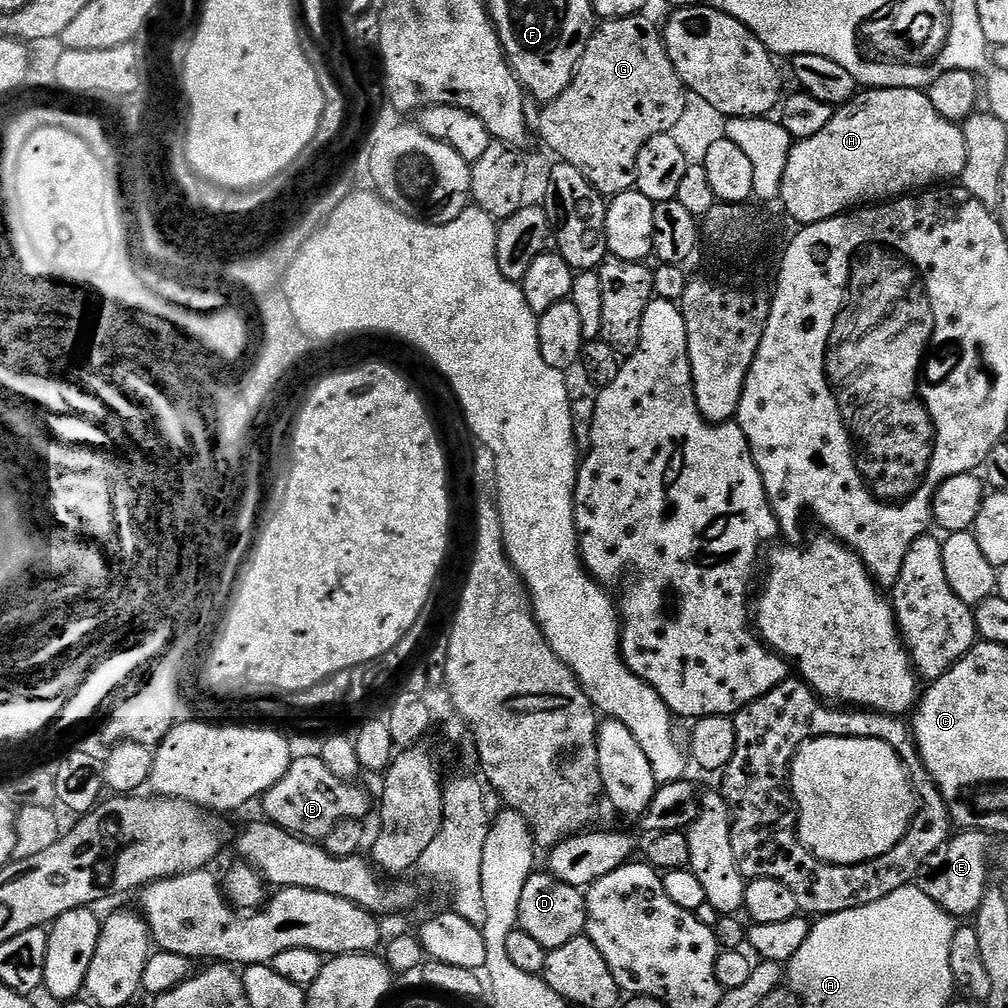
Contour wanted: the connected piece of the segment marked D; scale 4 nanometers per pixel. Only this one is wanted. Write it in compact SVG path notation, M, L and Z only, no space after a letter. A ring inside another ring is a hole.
M547 870L533 871L522 890L519 927L530 938L542 942L546 949L566 946L574 938L585 935L588 926L588 901L581 889L562 882ZM541 871L541 872L540 872Z

